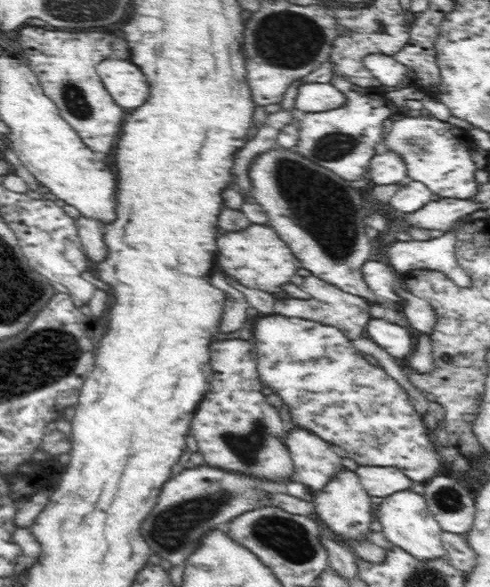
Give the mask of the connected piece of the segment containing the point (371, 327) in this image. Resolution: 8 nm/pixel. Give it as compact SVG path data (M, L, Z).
M371 318L367 322L366 330L369 338L400 364L413 351L411 333L398 323L390 323L384 318Z

